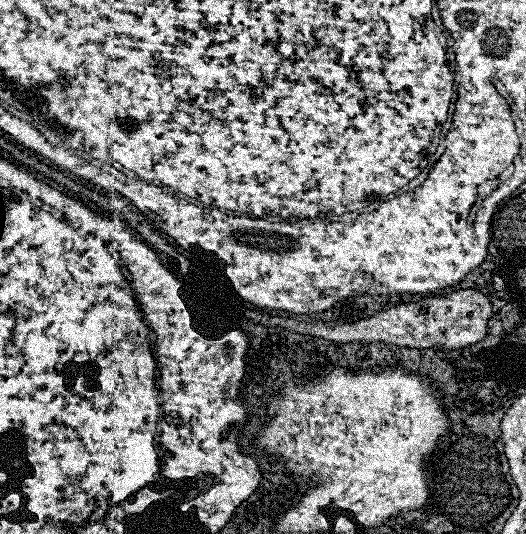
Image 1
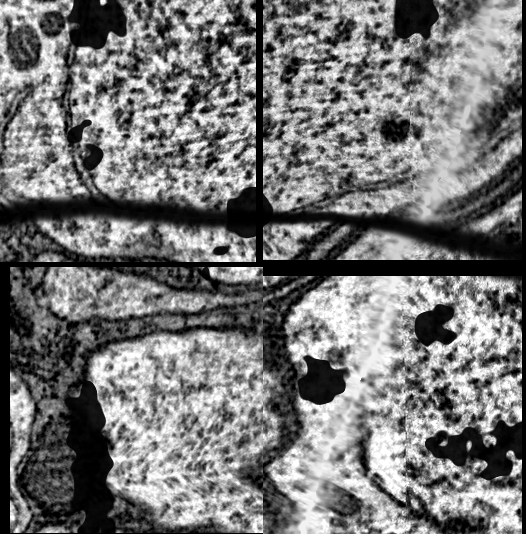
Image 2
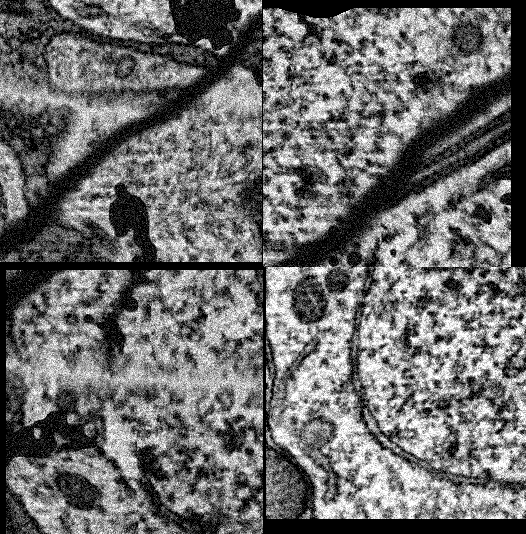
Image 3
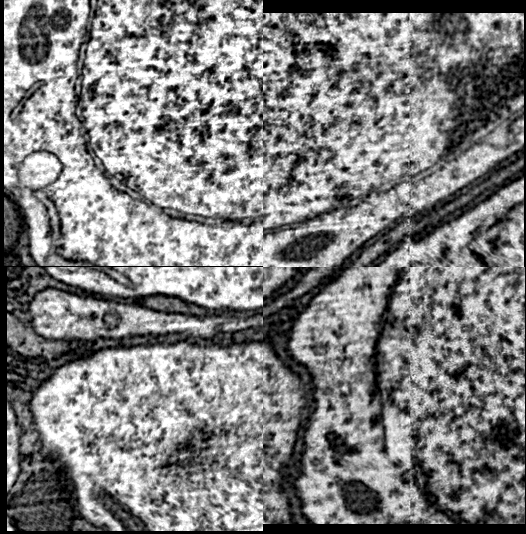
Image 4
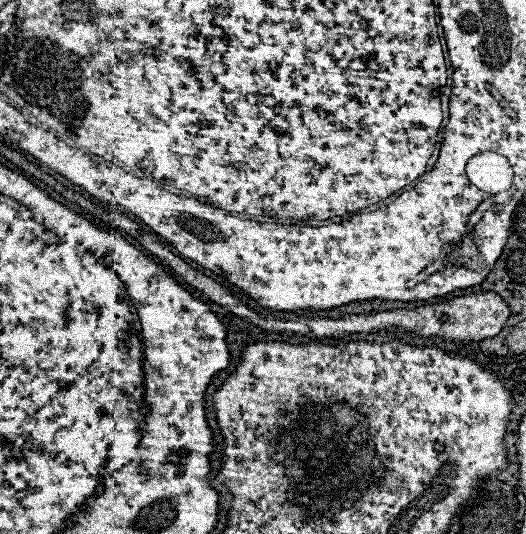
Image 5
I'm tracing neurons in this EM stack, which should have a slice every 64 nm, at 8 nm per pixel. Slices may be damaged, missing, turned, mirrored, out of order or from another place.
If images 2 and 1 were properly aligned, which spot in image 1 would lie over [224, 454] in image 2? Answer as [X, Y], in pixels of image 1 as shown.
[313, 474]

